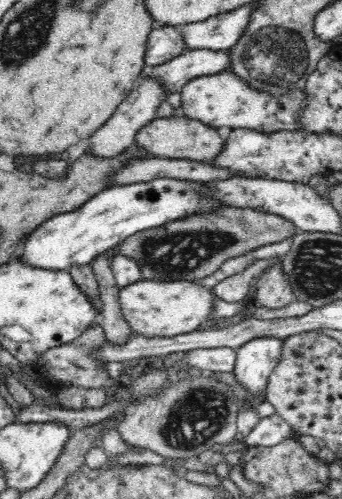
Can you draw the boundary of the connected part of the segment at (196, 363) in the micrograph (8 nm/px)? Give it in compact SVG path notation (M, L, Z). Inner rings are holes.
M220 348L196 349L184 352L187 363L197 372L231 373L235 368L236 350Z

